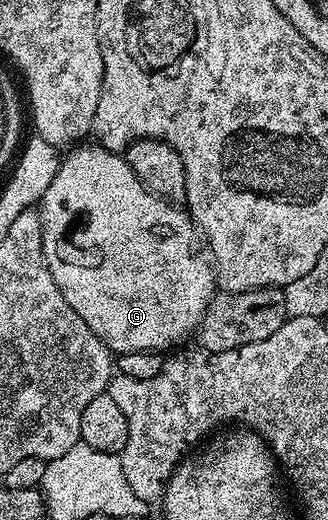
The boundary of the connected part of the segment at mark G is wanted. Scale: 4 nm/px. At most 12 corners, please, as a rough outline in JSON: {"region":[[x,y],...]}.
{"region":[[83,143],[41,202],[65,303],[170,350],[217,292],[195,222]]}

